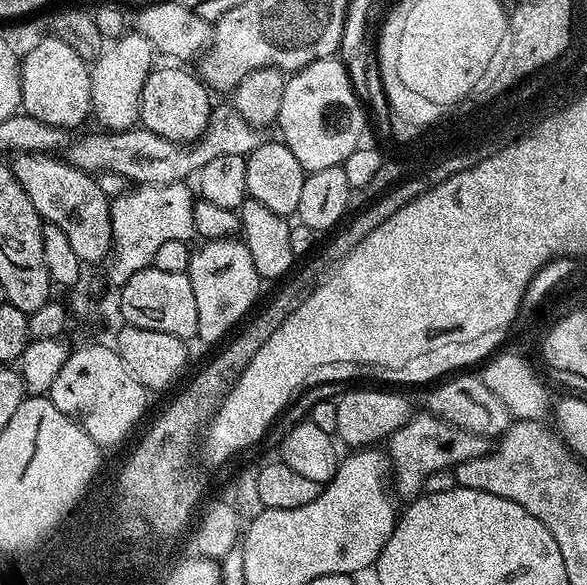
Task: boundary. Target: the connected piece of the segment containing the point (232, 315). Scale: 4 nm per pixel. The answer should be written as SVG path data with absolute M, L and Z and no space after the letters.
M239 237L213 238L200 245L204 246L195 247L186 271L194 288L194 300L198 300L198 338L219 343L223 334L255 304L262 279L254 268L254 260L250 260L250 248Z

